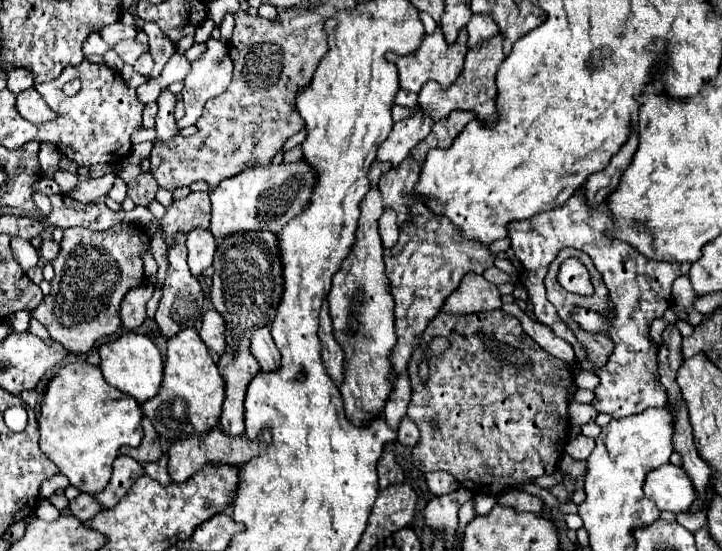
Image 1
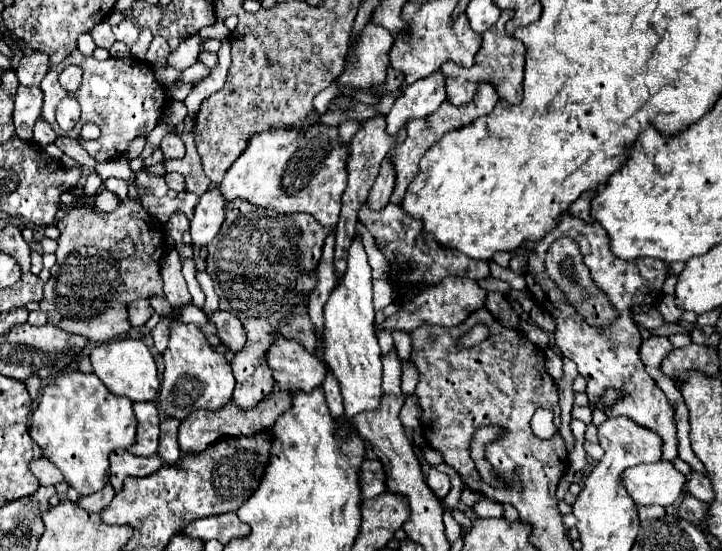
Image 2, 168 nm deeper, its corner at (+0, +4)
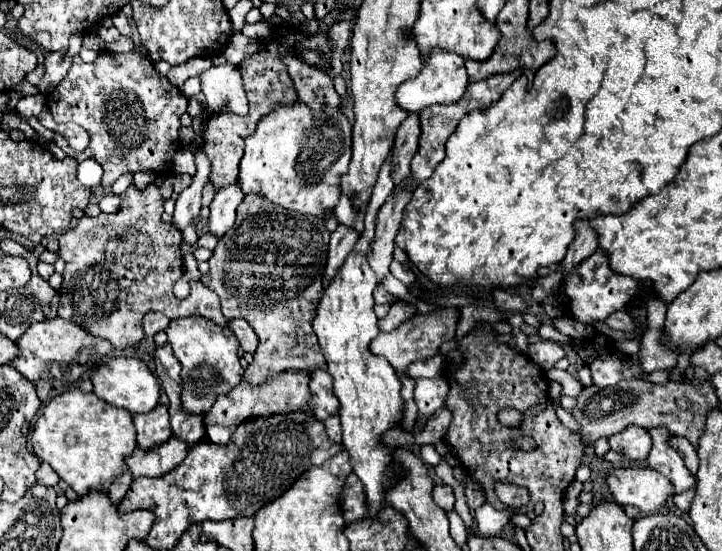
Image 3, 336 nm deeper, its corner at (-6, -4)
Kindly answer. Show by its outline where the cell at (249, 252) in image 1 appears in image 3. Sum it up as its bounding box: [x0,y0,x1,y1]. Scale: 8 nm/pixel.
[201,194,329,386]

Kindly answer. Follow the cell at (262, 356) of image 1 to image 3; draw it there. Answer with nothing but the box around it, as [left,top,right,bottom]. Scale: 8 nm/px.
[310,369,339,422]

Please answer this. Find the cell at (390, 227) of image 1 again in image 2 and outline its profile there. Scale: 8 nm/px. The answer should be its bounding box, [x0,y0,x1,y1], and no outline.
[367,158,395,210]

